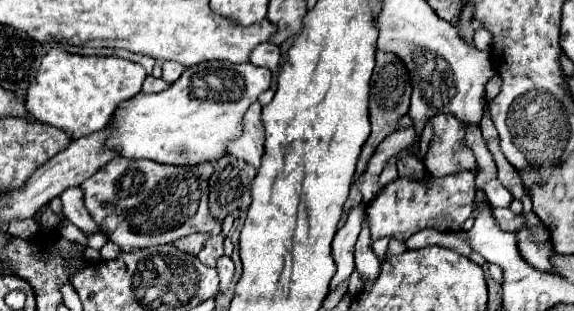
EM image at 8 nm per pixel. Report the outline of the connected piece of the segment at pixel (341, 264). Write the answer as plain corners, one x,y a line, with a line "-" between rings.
364,205
354,207
348,215
348,221
332,241
332,259
336,263
336,275
330,281
330,289
348,281
348,277
354,271
354,243
362,227
362,215
364,215

